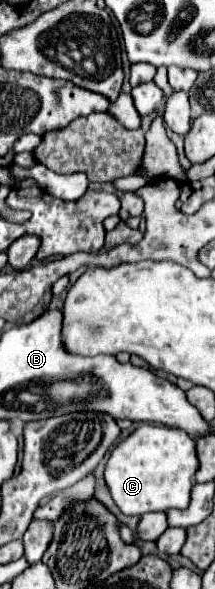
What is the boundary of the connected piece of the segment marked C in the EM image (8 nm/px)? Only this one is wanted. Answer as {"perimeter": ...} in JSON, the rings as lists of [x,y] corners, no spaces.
{"perimeter":[[[144,423],[114,447],[106,463],[104,479],[110,487],[114,503],[124,515],[168,511],[172,507],[186,509],[190,505],[190,489],[194,485],[198,465],[196,441],[186,431]]]}

